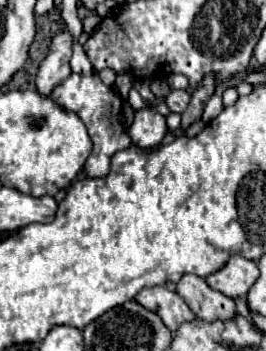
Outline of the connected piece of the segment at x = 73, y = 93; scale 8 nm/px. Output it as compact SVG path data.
M72 73L68 79L64 79L60 85L52 89L50 99L54 99L68 111L74 111L84 121L94 143L94 149L84 165L84 171L88 177L104 177L110 171L110 157L116 151L130 147L130 137L122 125L122 99L118 97L118 93L112 87L104 85L96 73L92 75Z

